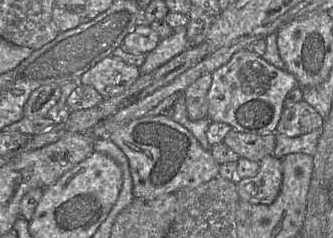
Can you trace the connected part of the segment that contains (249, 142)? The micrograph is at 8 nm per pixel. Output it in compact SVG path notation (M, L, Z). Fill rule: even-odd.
M232 129L223 143L239 155L240 158L259 162L264 157L273 155L276 134L258 135L238 132Z

